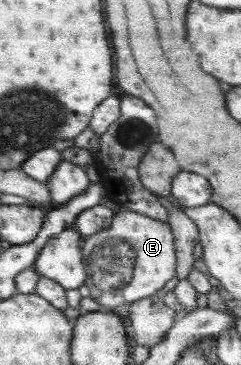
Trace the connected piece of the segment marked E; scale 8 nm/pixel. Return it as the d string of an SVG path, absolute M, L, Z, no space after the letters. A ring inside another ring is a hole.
M121 209L114 224L105 231L86 238L85 267L89 271L87 286L91 296L108 308L137 302L164 291L177 273L177 249L169 223L151 219L130 209Z

